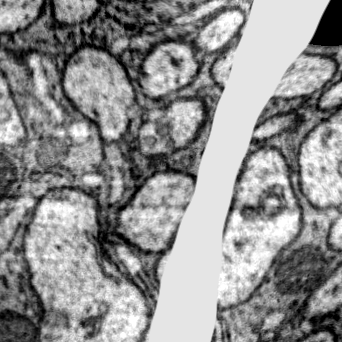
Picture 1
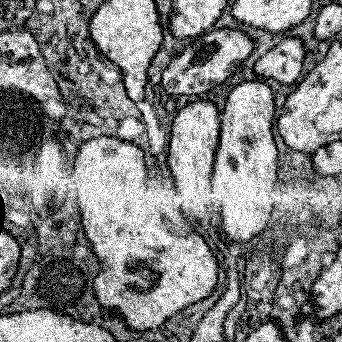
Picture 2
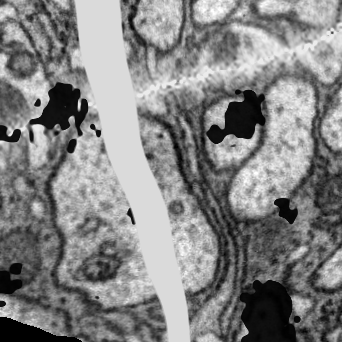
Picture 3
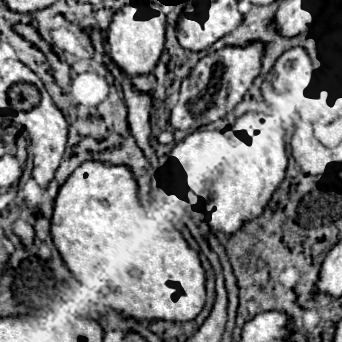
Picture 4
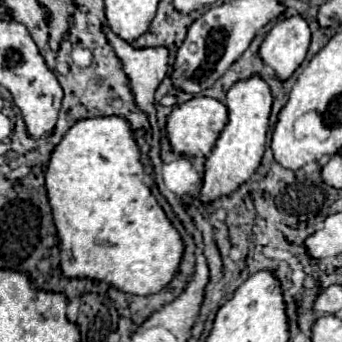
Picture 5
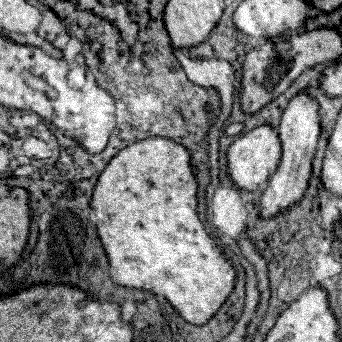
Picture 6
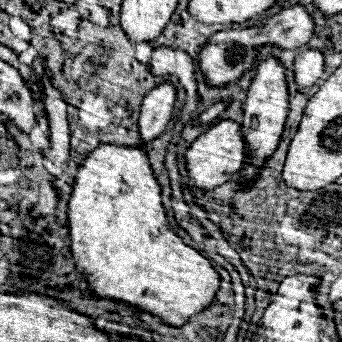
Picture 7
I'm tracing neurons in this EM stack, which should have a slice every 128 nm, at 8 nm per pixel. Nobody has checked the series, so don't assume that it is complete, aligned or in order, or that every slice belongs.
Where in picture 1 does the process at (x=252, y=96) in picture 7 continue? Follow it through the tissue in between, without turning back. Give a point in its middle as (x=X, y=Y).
(x=251, y=243)

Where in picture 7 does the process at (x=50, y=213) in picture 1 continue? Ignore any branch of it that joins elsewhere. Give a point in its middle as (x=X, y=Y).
(x=118, y=212)

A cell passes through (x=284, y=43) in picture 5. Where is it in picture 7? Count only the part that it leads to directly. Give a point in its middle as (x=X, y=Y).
(x=311, y=64)

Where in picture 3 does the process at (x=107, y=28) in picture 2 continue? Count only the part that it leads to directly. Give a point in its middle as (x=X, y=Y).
(x=159, y=16)

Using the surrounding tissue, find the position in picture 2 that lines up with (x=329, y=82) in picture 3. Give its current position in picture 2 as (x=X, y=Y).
(x=292, y=83)

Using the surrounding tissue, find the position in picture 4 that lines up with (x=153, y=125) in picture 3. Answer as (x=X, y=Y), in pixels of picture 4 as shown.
(x=104, y=178)

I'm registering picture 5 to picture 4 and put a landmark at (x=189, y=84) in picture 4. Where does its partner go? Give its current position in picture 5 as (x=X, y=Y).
(x=176, y=56)

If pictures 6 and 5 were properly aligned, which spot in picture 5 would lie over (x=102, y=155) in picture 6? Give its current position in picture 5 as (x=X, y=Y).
(x=61, y=129)

